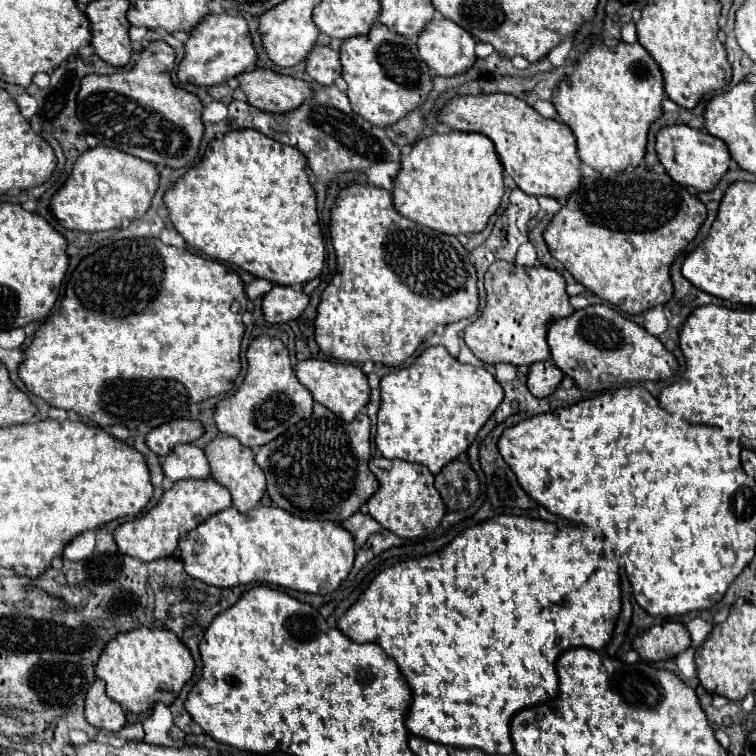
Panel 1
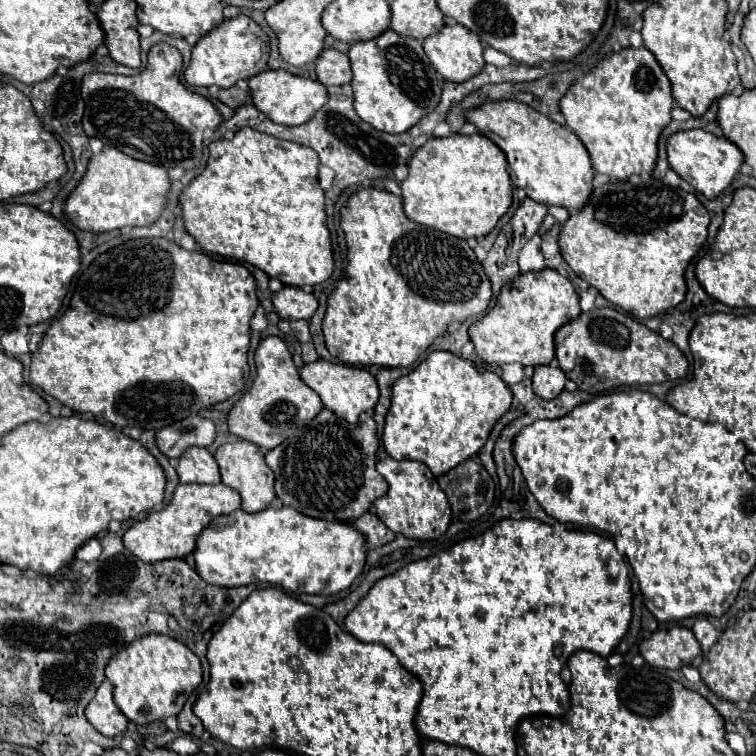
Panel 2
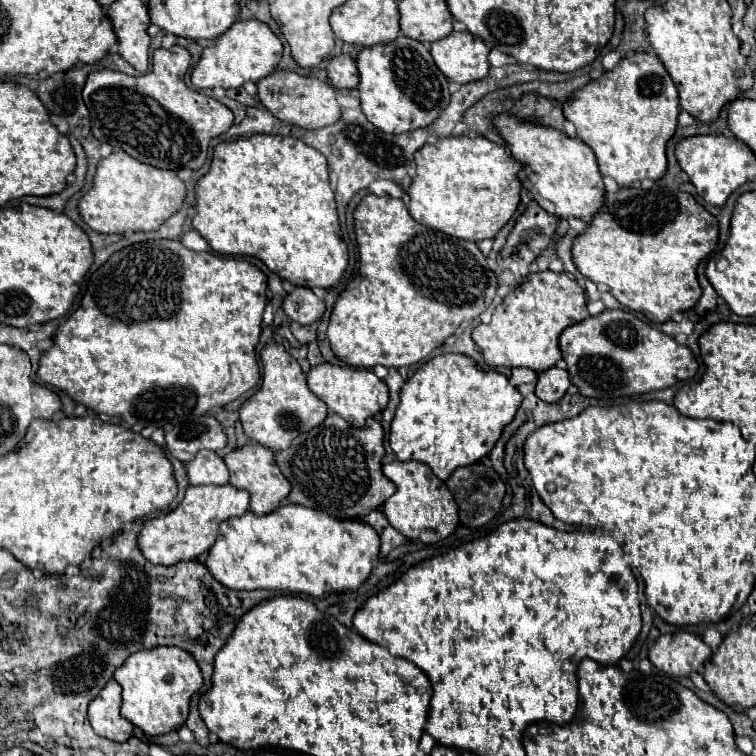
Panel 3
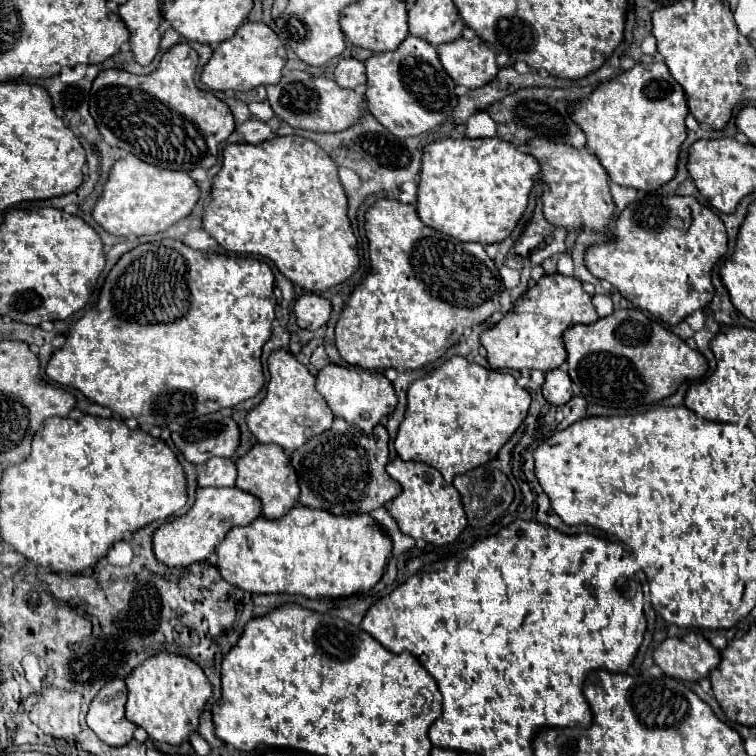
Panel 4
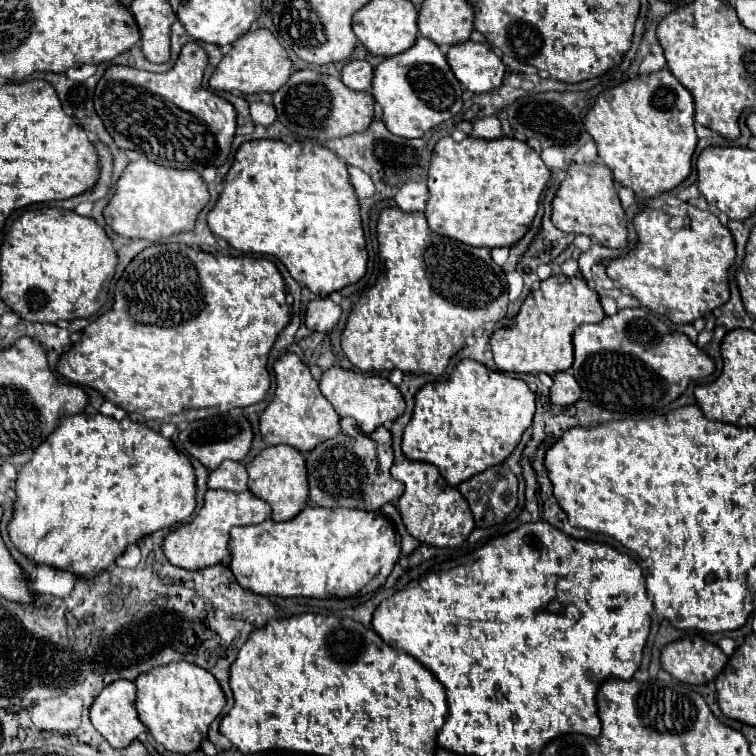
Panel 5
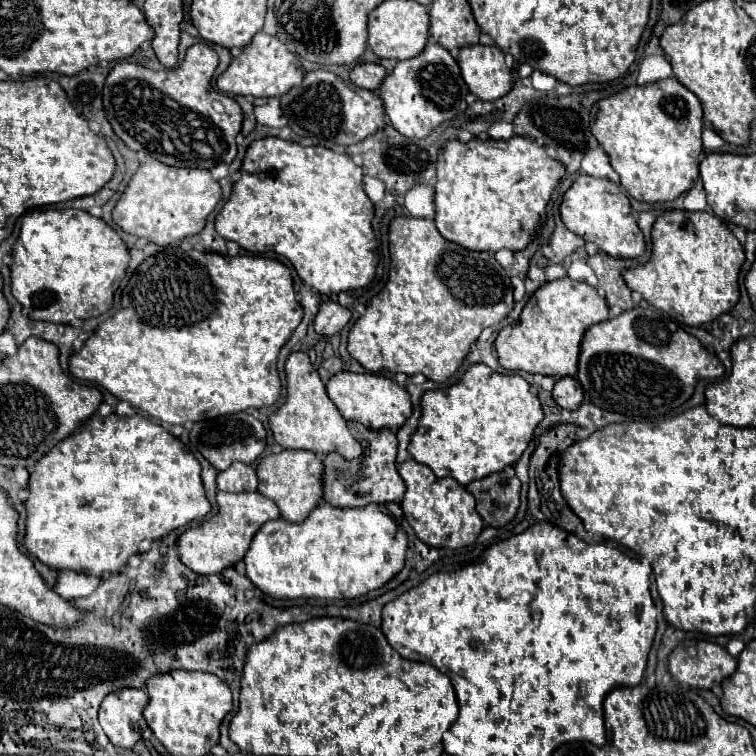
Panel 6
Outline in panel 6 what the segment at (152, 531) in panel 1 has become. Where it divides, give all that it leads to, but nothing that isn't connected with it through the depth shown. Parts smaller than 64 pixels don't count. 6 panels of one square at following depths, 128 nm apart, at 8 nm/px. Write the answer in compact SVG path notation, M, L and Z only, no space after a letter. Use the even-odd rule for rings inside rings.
M218 492L216 500L218 500L218 514L214 514L212 518L208 518L198 526L188 528L178 538L180 560L196 574L216 574L222 572L224 568L238 564L244 558L250 540L254 538L258 528L262 528L268 520L280 518L278 506L260 492L244 492L244 494Z

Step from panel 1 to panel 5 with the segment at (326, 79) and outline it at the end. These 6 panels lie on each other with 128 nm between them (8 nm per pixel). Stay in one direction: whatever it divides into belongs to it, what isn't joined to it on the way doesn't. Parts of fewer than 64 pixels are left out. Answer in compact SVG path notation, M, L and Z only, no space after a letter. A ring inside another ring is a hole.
M354 60L342 68L342 82L352 90L372 88L372 64L368 60Z

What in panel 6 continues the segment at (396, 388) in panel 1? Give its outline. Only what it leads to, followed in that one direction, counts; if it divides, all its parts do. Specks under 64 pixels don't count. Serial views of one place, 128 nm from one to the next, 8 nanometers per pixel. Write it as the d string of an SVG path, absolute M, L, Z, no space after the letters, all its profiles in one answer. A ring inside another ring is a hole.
M474 364L466 370L460 382L442 390L430 390L422 396L422 418L418 430L410 440L408 452L416 462L428 466L436 476L450 476L466 486L472 480L480 480L484 476L504 470L506 466L516 464L528 448L534 430L542 422L542 418L544 412L540 400L522 376L498 374L486 364Z

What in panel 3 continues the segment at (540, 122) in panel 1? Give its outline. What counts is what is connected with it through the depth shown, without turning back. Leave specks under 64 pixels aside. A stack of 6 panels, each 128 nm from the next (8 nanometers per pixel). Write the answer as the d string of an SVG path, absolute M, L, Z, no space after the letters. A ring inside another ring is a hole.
M506 112L498 114L494 124L510 146L512 156L524 164L522 186L546 212L558 218L580 218L586 222L600 212L606 196L602 174L594 152L580 138L568 138L564 132L554 128L518 122Z

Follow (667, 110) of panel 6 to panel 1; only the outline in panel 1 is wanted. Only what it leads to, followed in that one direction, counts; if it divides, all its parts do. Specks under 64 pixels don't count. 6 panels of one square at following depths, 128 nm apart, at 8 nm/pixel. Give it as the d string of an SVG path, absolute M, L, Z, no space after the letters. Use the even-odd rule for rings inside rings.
M620 42L616 46L594 44L590 52L582 54L576 70L568 78L562 80L560 90L554 94L552 102L558 110L560 120L564 124L568 124L576 136L580 160L598 172L604 168L622 172L630 166L636 168L642 164L642 160L646 156L648 130L650 130L650 124L662 116L664 98L666 98L664 78L662 78L662 72L658 68L656 60L638 42L636 44Z

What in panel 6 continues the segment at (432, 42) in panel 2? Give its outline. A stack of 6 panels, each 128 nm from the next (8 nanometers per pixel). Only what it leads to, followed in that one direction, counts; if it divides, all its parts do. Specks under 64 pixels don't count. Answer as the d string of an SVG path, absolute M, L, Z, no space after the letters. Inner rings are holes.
M466 46L460 50L458 64L470 92L480 100L498 100L514 84L512 70L506 66L504 52L498 46Z

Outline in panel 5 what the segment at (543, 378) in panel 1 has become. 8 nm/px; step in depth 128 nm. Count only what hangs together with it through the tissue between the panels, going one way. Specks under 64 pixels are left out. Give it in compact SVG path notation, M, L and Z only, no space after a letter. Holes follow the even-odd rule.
M558 372L552 376L554 380L554 386L550 388L550 400L558 406L570 406L574 404L580 394L582 394L582 388L576 384L574 376L568 374L568 372Z

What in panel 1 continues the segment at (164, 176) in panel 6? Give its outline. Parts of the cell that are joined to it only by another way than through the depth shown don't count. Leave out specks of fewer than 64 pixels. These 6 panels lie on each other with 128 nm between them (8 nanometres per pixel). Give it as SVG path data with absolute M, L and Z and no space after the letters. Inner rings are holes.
M96 146L78 158L66 184L54 194L50 208L60 224L68 230L112 230L120 228L122 220L142 218L150 208L158 184L160 172L154 164L148 164L146 160L136 160L136 156L124 154L116 148Z

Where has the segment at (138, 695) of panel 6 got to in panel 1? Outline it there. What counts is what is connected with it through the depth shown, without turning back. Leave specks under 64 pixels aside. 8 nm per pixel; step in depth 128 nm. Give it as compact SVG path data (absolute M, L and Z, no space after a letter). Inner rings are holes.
M96 678L86 696L86 720L108 732L118 732L126 724L126 712L104 692L104 682Z

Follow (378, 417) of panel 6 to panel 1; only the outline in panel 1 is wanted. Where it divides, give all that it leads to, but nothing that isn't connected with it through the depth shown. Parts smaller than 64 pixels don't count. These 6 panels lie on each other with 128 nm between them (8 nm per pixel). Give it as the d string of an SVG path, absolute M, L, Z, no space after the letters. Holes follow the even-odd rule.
M304 360L296 364L296 378L300 380L300 384L304 384L314 400L326 408L330 408L336 416L340 416L342 420L354 420L356 414L368 404L370 400L370 384L368 384L368 376L354 364L346 364L346 362L330 362L330 360Z

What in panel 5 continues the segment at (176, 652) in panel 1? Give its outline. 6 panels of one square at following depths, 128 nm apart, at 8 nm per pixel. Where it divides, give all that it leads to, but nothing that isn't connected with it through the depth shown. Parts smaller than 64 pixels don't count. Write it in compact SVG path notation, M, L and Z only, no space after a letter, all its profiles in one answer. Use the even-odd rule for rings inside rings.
M172 662L168 666L152 668L150 672L140 674L134 684L138 686L136 710L142 724L158 744L178 754L200 750L202 742L208 738L210 722L226 706L226 694L218 680L208 670L190 662Z

